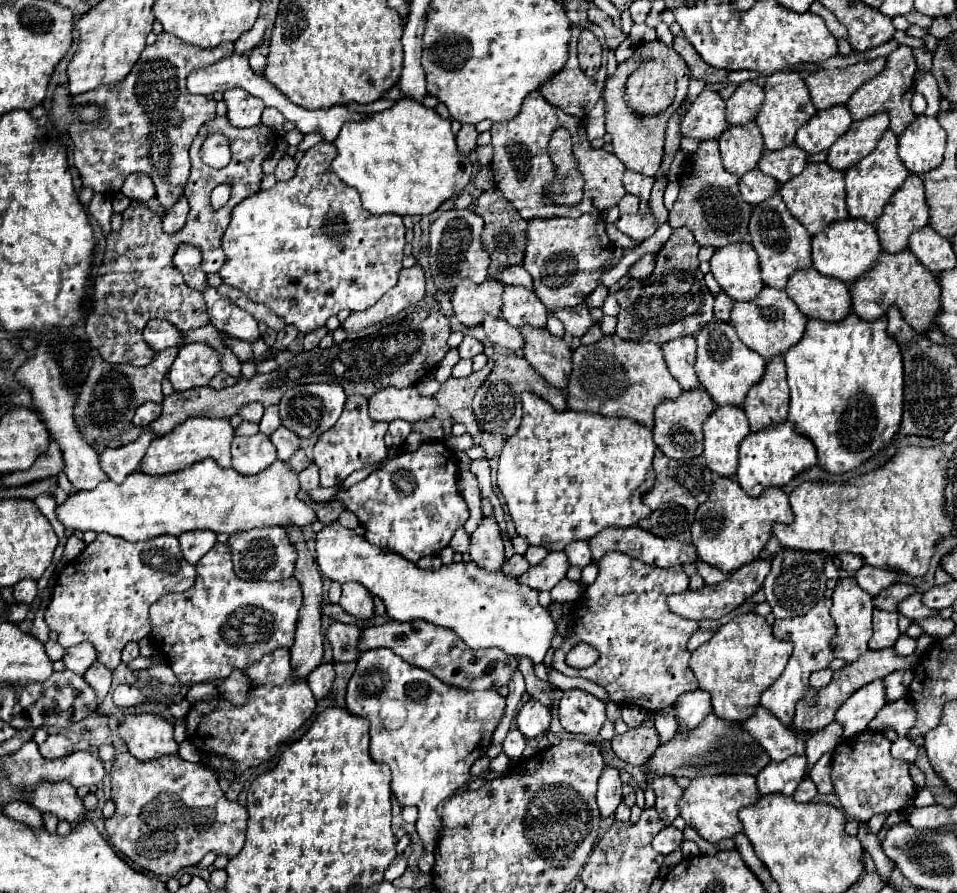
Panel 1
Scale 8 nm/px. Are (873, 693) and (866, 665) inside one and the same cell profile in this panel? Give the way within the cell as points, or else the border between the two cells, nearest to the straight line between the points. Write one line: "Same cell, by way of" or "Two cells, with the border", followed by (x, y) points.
Two cells, with the border (835, 721), (837, 710), (851, 697), (851, 694), (854, 694), (863, 686), (875, 680), (883, 679)

